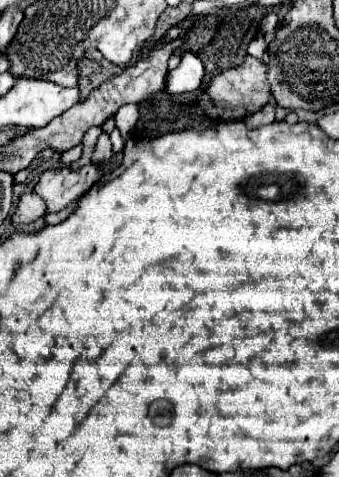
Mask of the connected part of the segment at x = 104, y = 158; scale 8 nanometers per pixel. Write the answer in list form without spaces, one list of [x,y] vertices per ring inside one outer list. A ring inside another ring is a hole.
[[[102,132],[102,136],[98,138],[98,144],[96,144],[96,150],[94,150],[94,156],[92,156],[92,164],[104,164],[108,162],[112,156],[112,144],[110,144],[110,138],[108,134]]]

